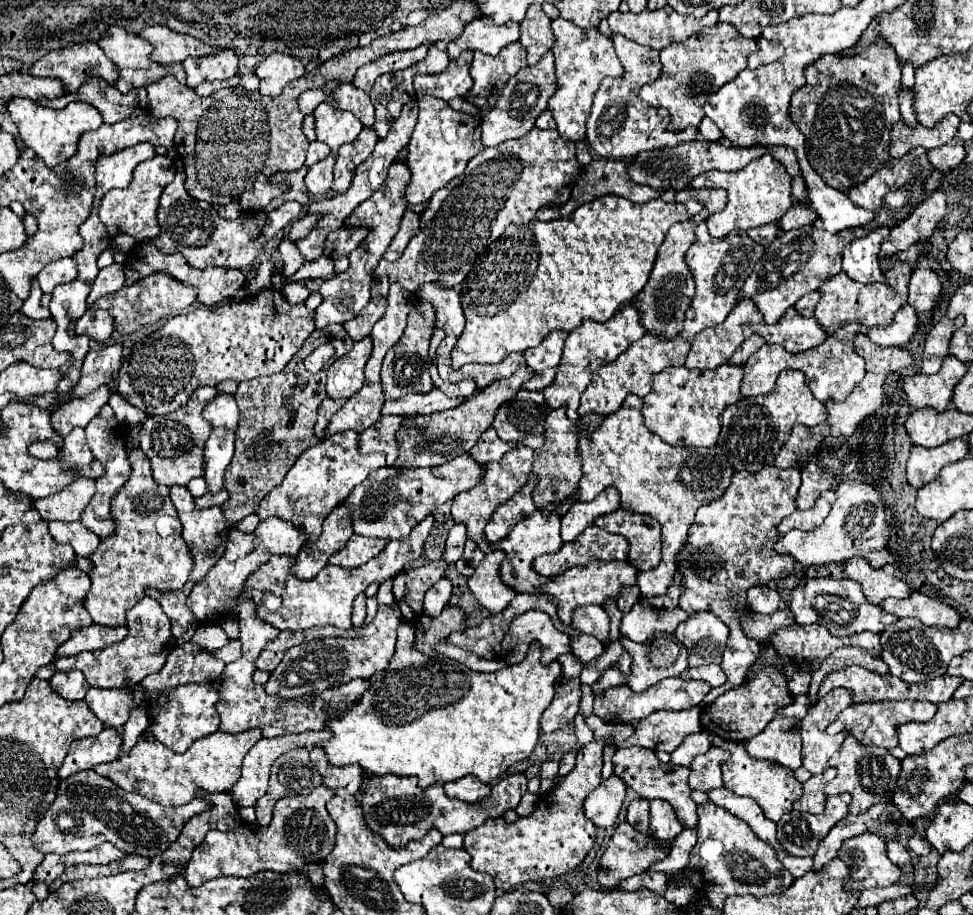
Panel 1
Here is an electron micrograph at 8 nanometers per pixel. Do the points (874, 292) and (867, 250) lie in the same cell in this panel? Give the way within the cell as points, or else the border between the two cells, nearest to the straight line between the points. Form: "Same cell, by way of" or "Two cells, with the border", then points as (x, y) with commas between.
Two cells, with the border (843, 270), (854, 281), (859, 281), (863, 284), (883, 282), (883, 273), (879, 268), (880, 259)

